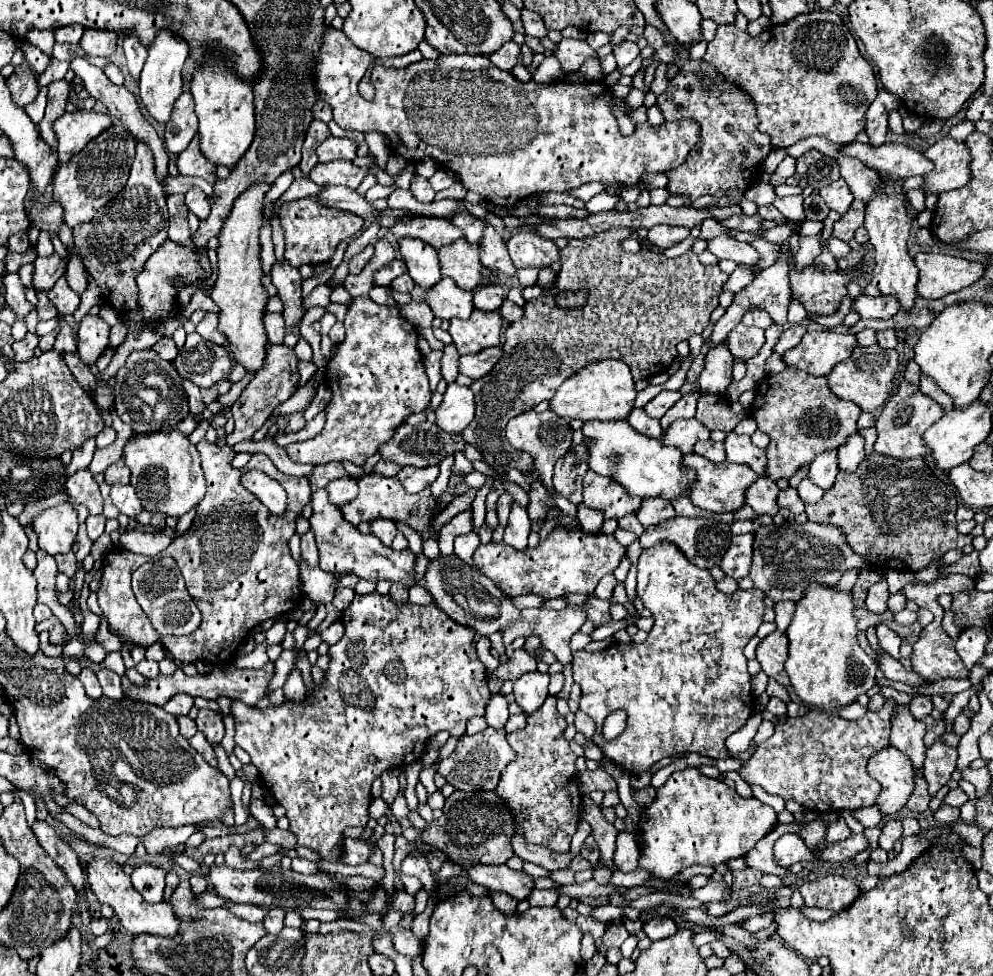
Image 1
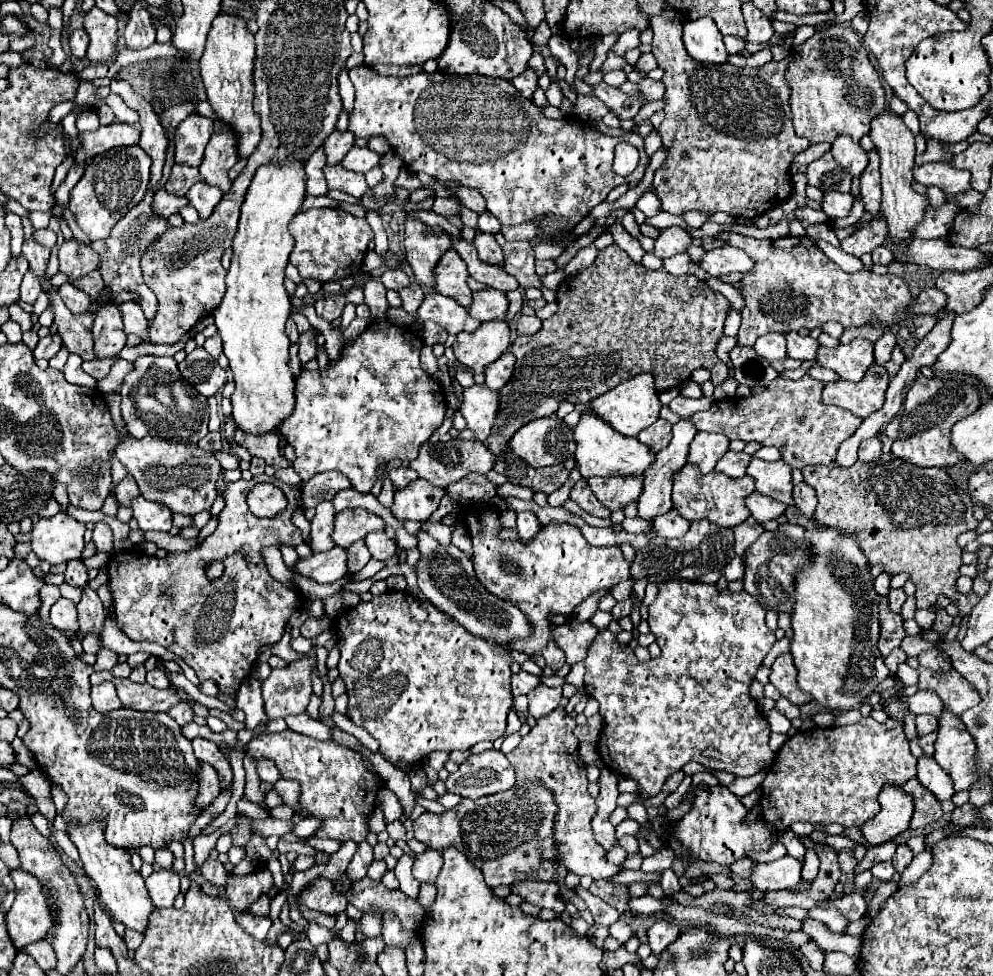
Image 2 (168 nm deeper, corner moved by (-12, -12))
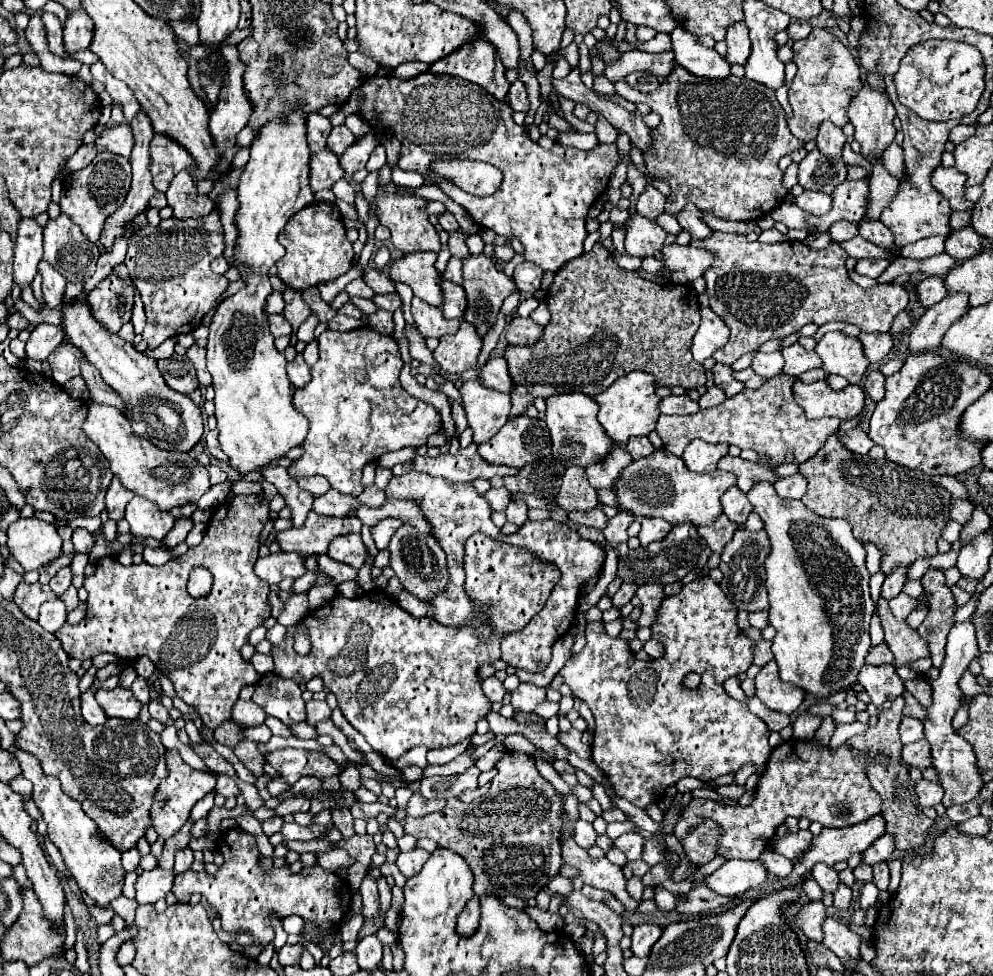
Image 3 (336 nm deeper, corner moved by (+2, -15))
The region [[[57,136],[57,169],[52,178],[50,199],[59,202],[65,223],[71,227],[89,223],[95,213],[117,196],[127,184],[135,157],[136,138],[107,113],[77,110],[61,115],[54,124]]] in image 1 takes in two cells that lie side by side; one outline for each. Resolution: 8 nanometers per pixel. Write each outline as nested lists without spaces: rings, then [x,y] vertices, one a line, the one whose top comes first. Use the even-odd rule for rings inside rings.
[[[77,110],[74,113],[61,115],[54,124],[57,136],[57,161],[58,164],[66,163],[87,143],[103,131],[115,124],[114,118],[107,113],[97,113],[93,110]]]
[[[115,123],[101,135],[87,143],[79,153],[75,153],[69,161],[57,165],[52,178],[50,199],[59,202],[63,209],[65,223],[71,227],[89,223],[95,213],[117,196],[127,184],[131,164],[135,157],[136,138],[123,124]]]

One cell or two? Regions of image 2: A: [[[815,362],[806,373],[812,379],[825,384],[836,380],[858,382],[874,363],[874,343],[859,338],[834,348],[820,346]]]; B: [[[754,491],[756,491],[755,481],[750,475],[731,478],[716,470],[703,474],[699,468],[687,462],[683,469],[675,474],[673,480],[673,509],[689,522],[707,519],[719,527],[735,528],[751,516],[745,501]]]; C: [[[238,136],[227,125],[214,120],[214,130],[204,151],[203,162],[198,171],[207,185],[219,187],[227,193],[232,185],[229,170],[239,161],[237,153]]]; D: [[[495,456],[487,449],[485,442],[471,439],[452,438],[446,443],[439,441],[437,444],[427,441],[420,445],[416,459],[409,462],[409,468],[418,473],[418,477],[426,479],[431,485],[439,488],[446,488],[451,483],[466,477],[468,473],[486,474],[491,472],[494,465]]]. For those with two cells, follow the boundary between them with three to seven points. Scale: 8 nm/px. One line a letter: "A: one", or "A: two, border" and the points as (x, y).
A: two, border (815, 364), (833, 371), (839, 379)
B: one
C: one
D: one

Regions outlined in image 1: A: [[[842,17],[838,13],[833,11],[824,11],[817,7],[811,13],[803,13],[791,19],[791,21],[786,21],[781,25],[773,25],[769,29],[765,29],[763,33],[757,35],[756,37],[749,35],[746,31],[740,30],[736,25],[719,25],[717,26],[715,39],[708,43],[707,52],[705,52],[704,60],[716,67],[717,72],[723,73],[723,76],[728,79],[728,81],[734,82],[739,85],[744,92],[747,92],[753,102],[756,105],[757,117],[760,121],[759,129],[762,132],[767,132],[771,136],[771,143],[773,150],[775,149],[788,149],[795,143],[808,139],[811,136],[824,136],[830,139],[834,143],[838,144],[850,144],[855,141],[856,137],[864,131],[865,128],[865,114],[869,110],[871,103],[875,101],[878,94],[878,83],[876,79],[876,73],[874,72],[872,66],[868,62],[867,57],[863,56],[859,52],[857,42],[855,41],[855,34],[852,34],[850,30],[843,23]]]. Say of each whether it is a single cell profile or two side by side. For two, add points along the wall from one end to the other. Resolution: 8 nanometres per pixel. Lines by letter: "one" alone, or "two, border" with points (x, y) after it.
A: one

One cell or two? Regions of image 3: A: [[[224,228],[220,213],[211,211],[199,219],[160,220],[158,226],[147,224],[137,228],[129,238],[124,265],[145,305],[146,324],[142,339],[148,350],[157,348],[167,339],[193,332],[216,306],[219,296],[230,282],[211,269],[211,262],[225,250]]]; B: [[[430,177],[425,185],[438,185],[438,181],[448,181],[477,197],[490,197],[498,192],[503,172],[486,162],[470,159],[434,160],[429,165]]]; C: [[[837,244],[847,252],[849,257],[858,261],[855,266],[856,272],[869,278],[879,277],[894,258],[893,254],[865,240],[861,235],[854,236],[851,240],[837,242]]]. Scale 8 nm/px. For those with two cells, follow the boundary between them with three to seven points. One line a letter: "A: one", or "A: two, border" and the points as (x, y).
A: one
B: one
C: two, border (857, 260), (877, 257), (889, 261)

